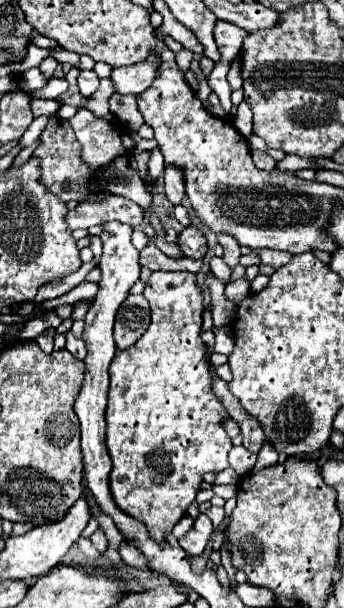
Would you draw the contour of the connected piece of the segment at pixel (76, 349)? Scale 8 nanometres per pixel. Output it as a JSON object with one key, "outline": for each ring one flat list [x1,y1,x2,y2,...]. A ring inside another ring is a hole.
{"outline":[[69,331,65,337,67,337,67,347,65,347,65,349,67,349,71,355,75,355,77,359,85,359,87,349,85,349,83,337,75,337,71,331]]}

